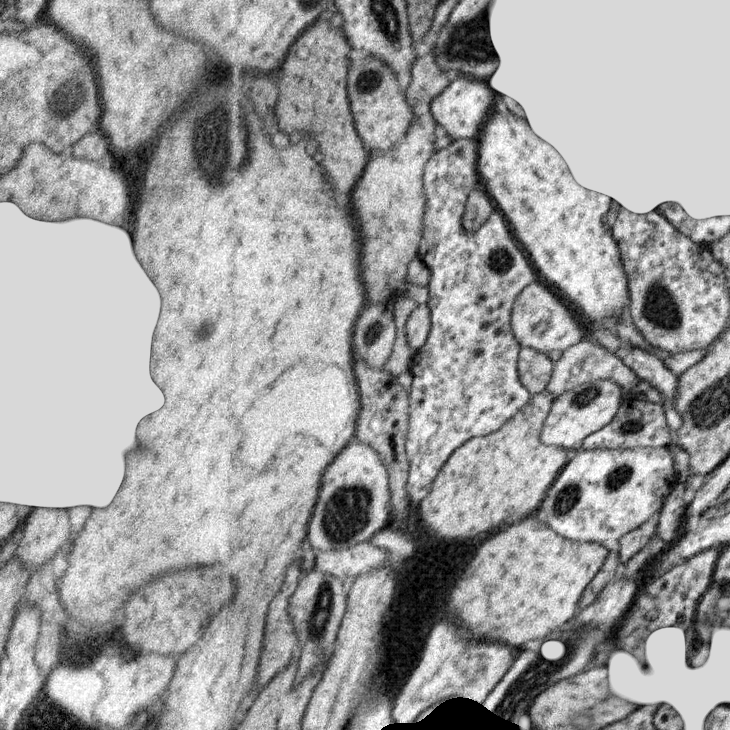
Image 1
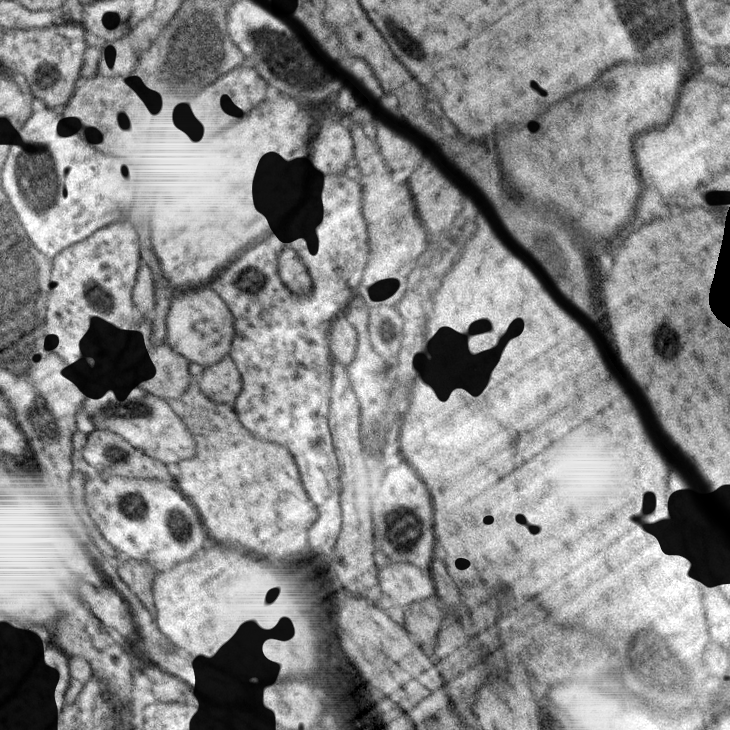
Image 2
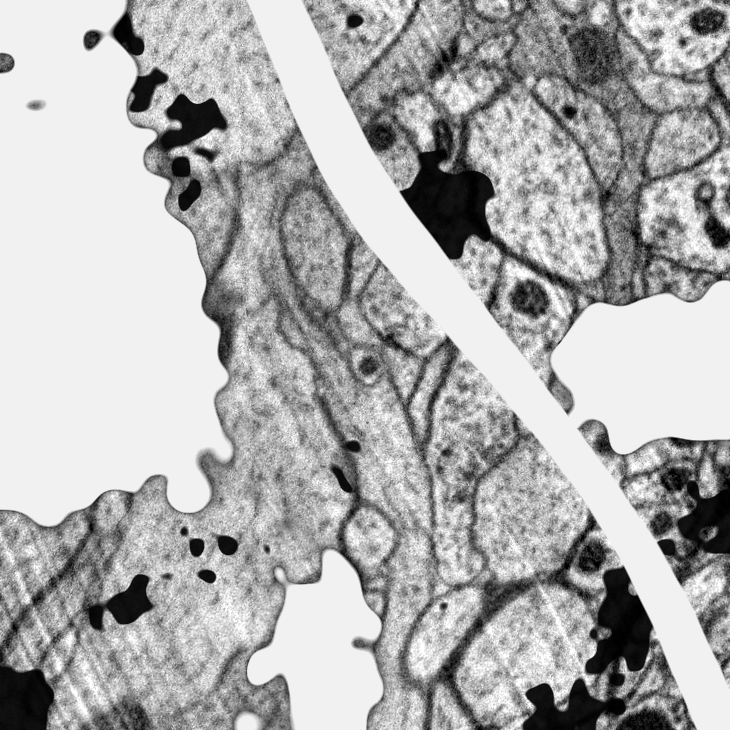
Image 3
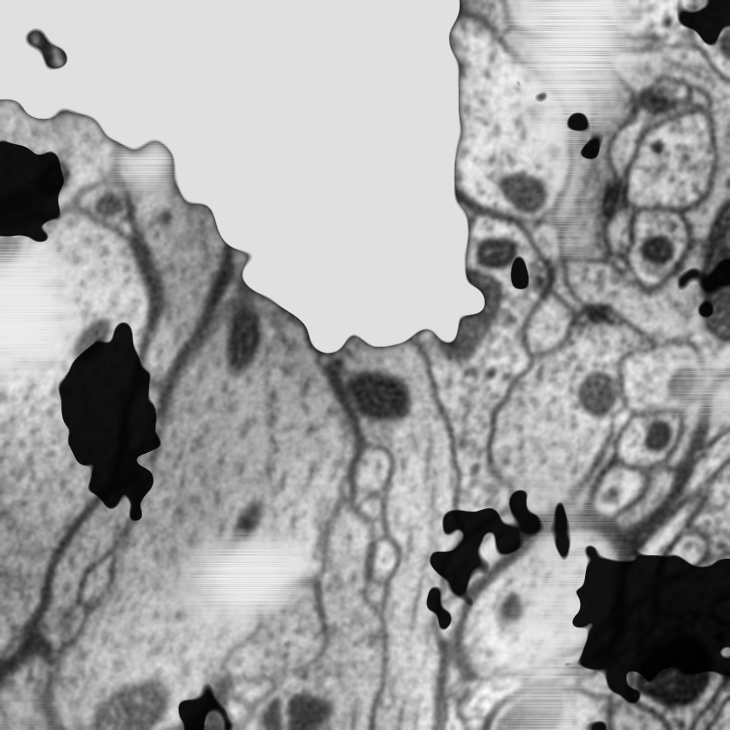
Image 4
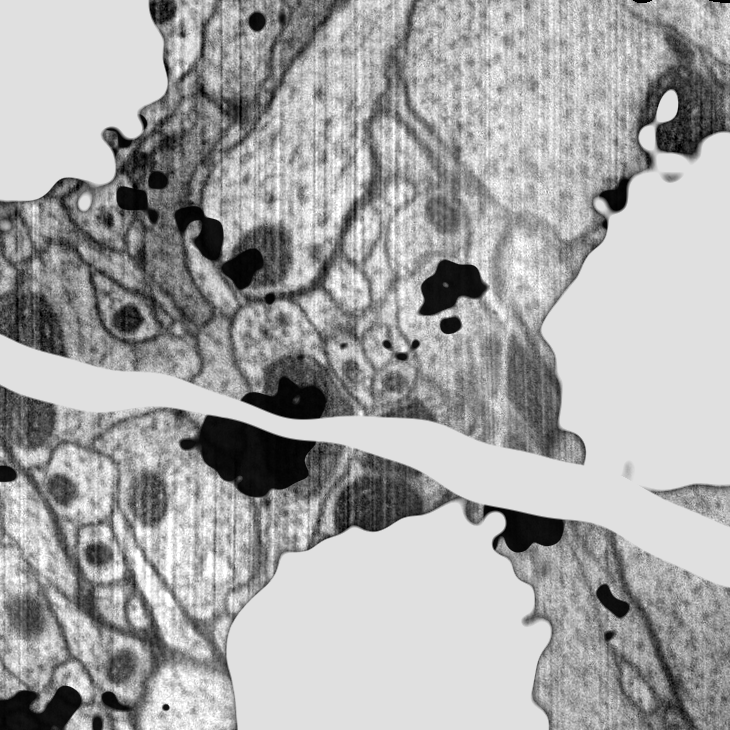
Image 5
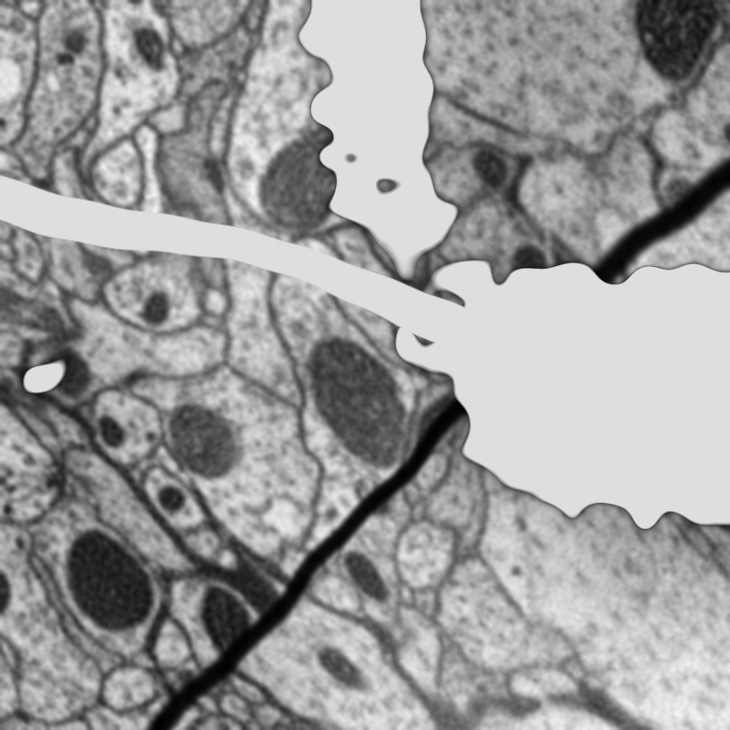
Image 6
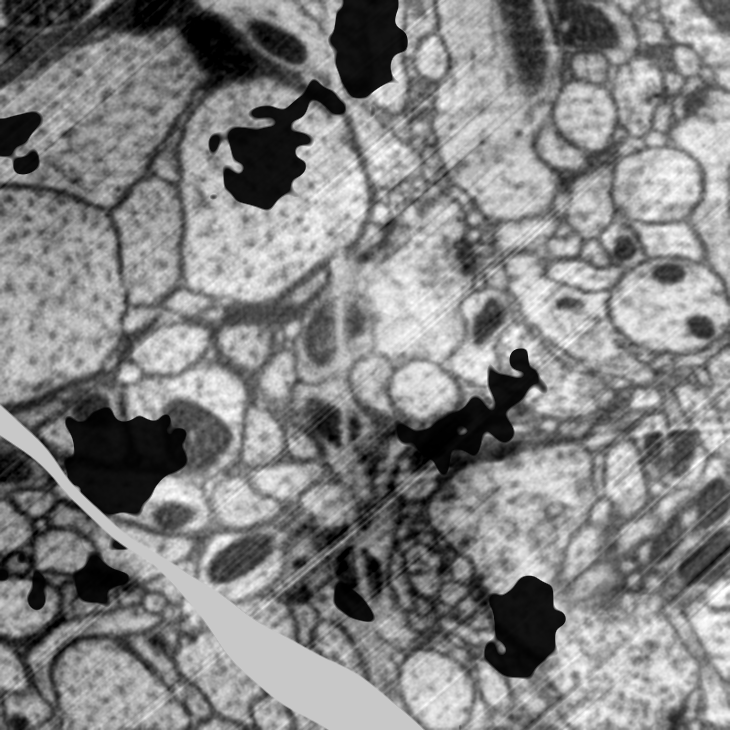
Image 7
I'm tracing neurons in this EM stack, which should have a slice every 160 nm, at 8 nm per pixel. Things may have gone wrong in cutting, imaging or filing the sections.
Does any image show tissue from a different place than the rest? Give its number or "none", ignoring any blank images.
7

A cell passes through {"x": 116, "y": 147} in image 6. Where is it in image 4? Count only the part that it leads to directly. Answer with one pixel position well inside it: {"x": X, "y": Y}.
{"x": 676, "y": 159}

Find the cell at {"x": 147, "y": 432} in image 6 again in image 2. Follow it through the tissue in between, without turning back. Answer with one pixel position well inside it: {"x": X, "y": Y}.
{"x": 144, "y": 421}

